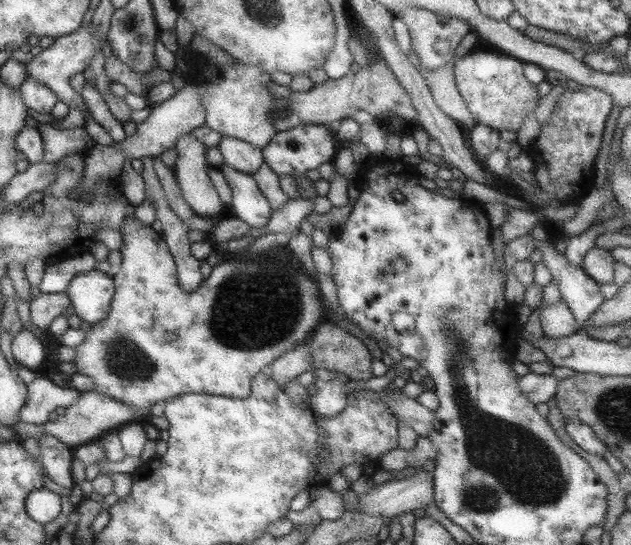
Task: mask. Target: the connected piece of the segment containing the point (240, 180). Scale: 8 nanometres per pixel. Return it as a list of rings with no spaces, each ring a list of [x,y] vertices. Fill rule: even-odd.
[[[225,162],[218,168],[233,191],[233,201],[230,205],[235,217],[252,225],[254,230],[265,225],[273,209],[265,195],[259,190],[252,174],[236,170]]]

